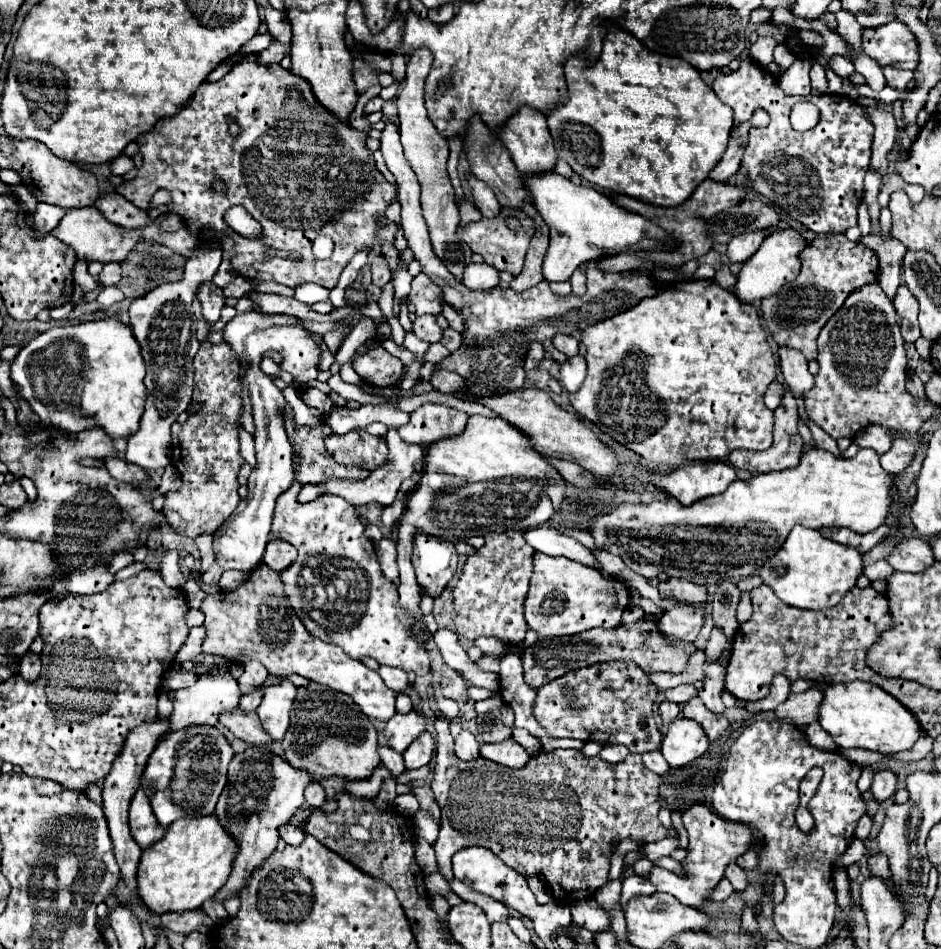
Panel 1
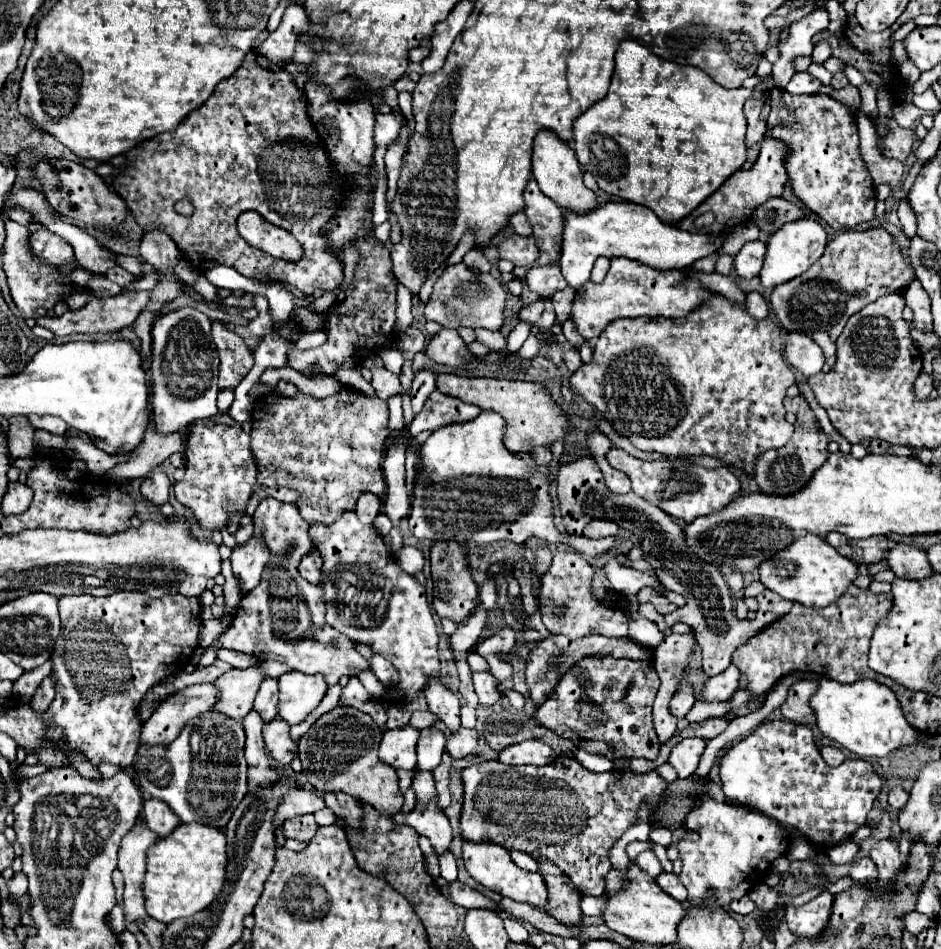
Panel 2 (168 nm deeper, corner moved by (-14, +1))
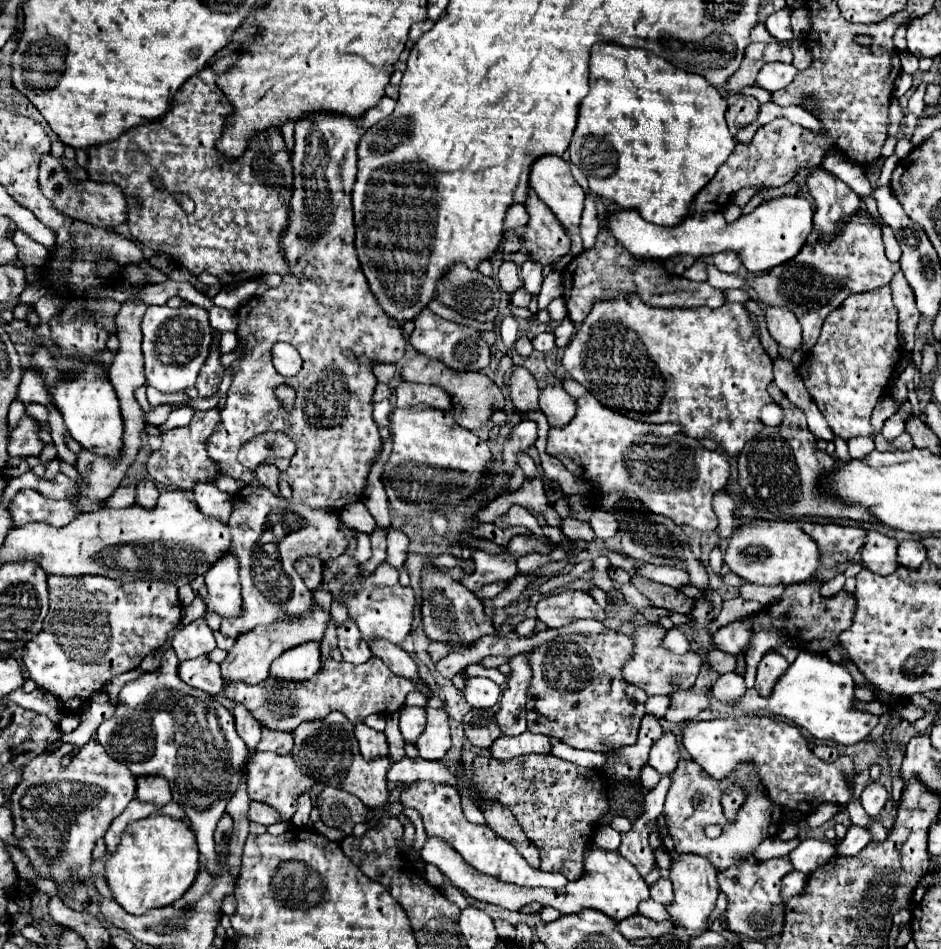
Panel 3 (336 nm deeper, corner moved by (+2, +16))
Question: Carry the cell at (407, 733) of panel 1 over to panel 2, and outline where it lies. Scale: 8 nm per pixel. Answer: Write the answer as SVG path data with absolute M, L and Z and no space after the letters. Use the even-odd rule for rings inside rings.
M404 725L398 729L388 729L380 743L380 759L392 767L414 769L416 767L416 739L420 729Z

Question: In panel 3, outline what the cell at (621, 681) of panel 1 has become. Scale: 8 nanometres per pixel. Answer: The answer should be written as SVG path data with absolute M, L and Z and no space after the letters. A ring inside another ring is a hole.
M608 630L602 634L560 634L526 652L532 668L526 696L528 730L592 752L636 744L648 696L622 678L622 666L630 660L632 646L632 638Z

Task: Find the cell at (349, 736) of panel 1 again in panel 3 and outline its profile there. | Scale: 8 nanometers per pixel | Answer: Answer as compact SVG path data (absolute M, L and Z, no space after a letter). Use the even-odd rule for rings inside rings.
M340 712L328 714L320 722L304 722L294 730L294 748L292 758L298 762L304 774L314 778L316 782L332 788L346 790L358 796L368 808L386 810L388 790L386 790L386 772L388 772L388 758L376 758L366 762L358 750L358 742L354 738L354 724Z

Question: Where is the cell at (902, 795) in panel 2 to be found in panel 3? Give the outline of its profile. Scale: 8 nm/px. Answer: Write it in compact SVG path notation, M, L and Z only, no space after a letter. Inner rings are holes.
M872 782L864 788L864 792L860 794L860 802L864 806L864 810L868 812L868 816L878 816L882 812L882 808L886 806L886 800L888 800L888 792L882 784L878 782Z

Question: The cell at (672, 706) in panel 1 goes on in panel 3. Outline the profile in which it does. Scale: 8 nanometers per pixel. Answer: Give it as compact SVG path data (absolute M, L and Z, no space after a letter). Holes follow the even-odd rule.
M640 626L634 630L634 650L628 664L622 668L622 676L626 682L642 688L648 696L654 694L674 694L678 690L688 690L696 682L698 670L702 666L702 656L696 652L688 652L684 656L676 656L662 646L666 630L662 626Z

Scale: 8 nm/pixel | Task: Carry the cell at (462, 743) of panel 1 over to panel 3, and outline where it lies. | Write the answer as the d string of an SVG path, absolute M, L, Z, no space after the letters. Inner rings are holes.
M426 708L428 724L416 740L418 756L424 760L440 760L450 750L450 726L446 710Z

